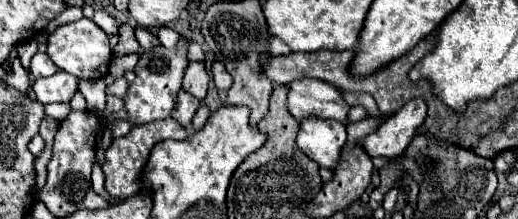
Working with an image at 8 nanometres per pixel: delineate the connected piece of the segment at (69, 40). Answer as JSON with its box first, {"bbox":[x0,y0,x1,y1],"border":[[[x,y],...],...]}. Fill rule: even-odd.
{"bbox":[46,18,112,80],"border":[[[82,18],[72,24],[58,26],[50,36],[48,36],[48,50],[46,54],[50,60],[64,72],[70,72],[82,80],[96,80],[104,78],[108,74],[108,64],[112,58],[112,48],[108,42],[108,34],[96,26],[92,20]]]}

